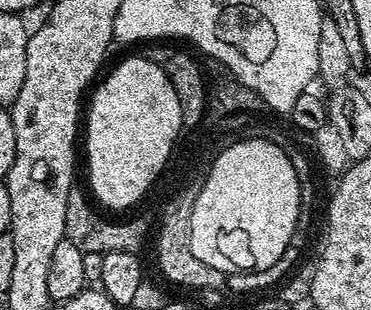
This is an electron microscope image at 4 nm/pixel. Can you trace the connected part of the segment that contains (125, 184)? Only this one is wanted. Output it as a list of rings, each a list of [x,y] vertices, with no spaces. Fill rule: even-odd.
[[[124,59],[102,79],[99,80],[100,88],[91,92],[92,108],[86,111],[88,183],[92,186],[94,199],[96,194],[95,202],[101,208],[113,207],[120,211],[123,207],[134,206],[151,189],[152,182],[159,177],[160,170],[172,155],[172,146],[180,135],[184,118],[178,105],[178,93],[174,93],[174,85],[170,85],[167,70],[152,59]]]

